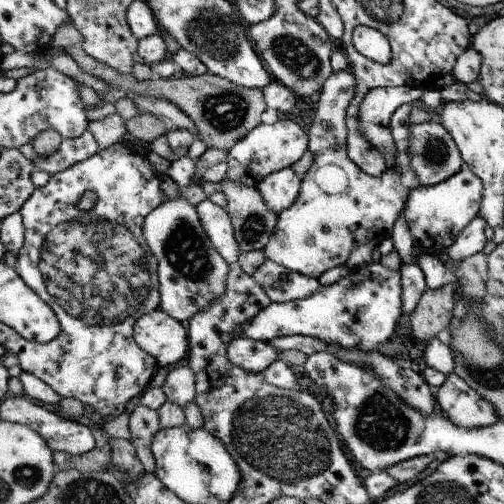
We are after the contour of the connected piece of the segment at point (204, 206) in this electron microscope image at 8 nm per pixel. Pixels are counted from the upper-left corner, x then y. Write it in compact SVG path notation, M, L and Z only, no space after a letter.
M210 200L200 202L196 210L201 225L217 248L218 254L221 254L228 263L236 262L240 256L241 246L238 246L236 228L232 225L229 211Z

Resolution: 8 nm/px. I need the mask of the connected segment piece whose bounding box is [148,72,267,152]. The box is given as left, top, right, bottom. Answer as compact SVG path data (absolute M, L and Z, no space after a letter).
M210 72L202 76L186 77L181 74L148 82L154 98L166 98L184 111L192 119L198 139L207 148L217 148L228 152L232 146L241 141L248 133L260 125L260 116L266 110L265 96L262 89L242 88L238 83Z

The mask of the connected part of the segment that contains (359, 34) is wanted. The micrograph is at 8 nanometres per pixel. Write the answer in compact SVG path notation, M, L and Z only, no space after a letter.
M358 25L353 32L352 44L367 59L383 65L390 62L391 44L388 38L375 28Z

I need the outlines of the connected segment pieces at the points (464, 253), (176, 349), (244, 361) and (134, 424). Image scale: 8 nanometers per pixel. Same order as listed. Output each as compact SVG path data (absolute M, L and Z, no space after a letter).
M478 212L476 218L470 222L468 226L454 240L452 246L448 246L439 254L439 259L444 263L463 261L469 256L482 252L486 246L486 236L484 235L484 228L487 222L482 218L482 214Z
M160 308L141 313L133 326L133 337L165 369L182 363L182 354L188 352L189 334L184 326Z
M233 338L226 348L228 360L250 372L264 372L278 360L278 352L268 341L252 340L252 338Z
M139 404L129 415L131 443L134 445L138 460L142 462L146 473L157 476L151 444L155 434L161 429L158 411Z

